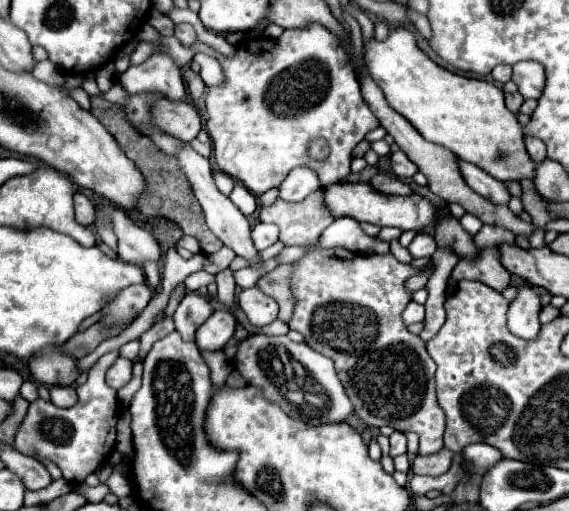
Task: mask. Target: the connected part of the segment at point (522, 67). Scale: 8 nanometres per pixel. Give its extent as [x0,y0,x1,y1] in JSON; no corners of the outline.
[513,61,545,99]

